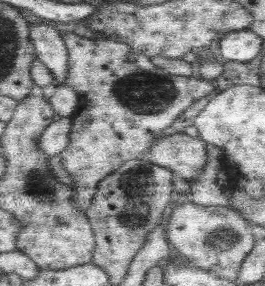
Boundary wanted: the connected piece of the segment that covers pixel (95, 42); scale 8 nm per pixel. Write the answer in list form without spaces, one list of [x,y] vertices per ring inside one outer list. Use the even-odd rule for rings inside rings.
[[[74,33],[62,34],[68,51],[67,76],[63,85],[69,86],[79,96],[69,142],[59,154],[63,168],[69,172],[74,183],[69,186],[76,192],[74,203],[84,213],[92,203],[99,181],[118,170],[125,162],[145,157],[152,142],[161,137],[162,130],[171,126],[175,119],[189,108],[189,105],[213,93],[211,81],[196,77],[174,75],[155,66],[150,58],[135,54],[123,42],[105,38],[87,39]]]

